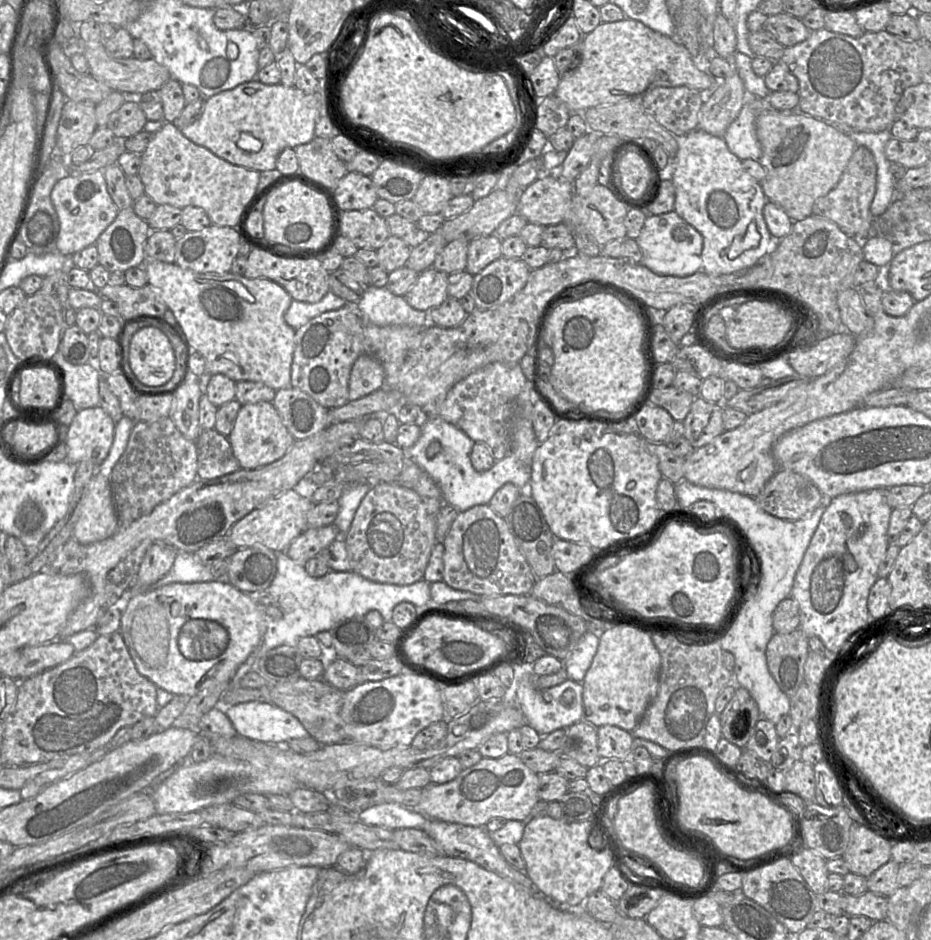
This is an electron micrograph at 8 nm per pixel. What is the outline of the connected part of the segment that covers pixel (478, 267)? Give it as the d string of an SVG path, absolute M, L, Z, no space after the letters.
M495 234L477 237L468 244L466 271L478 274L488 264L502 257L502 239Z

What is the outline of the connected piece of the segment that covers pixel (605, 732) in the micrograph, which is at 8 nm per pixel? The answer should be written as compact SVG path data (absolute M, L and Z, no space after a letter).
M603 725L597 728L598 750L602 760L620 760L634 748L634 736L614 725Z

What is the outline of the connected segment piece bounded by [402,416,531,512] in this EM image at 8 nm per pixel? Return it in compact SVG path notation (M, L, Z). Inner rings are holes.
M424 416L421 420L421 435L417 442L409 448L402 449L406 458L414 461L438 485L442 493L443 503L451 505L458 512L463 512L475 505L488 505L495 492L505 483L512 483L518 488L528 487L531 477L531 464L526 464L513 453L496 461L486 471L477 472L470 459L475 442L458 427L443 420L439 416ZM433 442L441 444L441 450L434 457L427 456L427 449Z

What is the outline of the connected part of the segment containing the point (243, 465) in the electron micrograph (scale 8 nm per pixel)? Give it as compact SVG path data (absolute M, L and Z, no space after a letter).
M272 402L242 405L228 439L240 468L245 470L254 470L279 460L295 442Z

